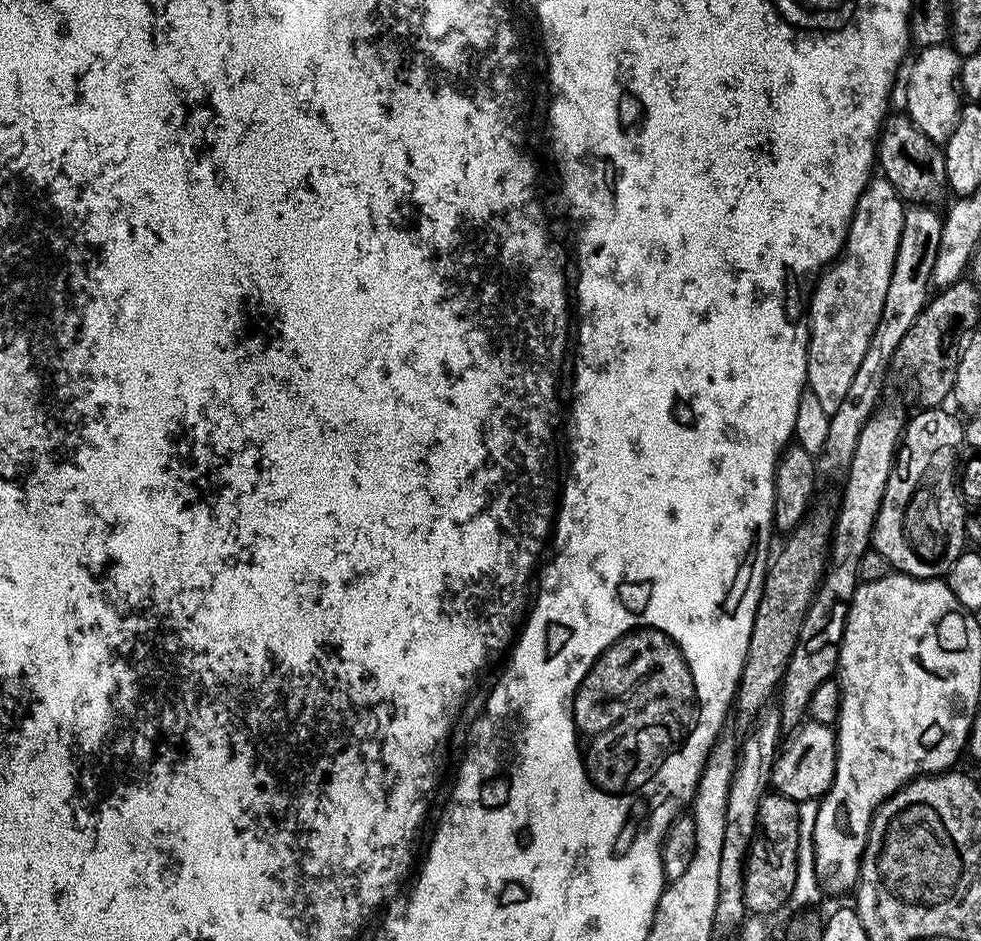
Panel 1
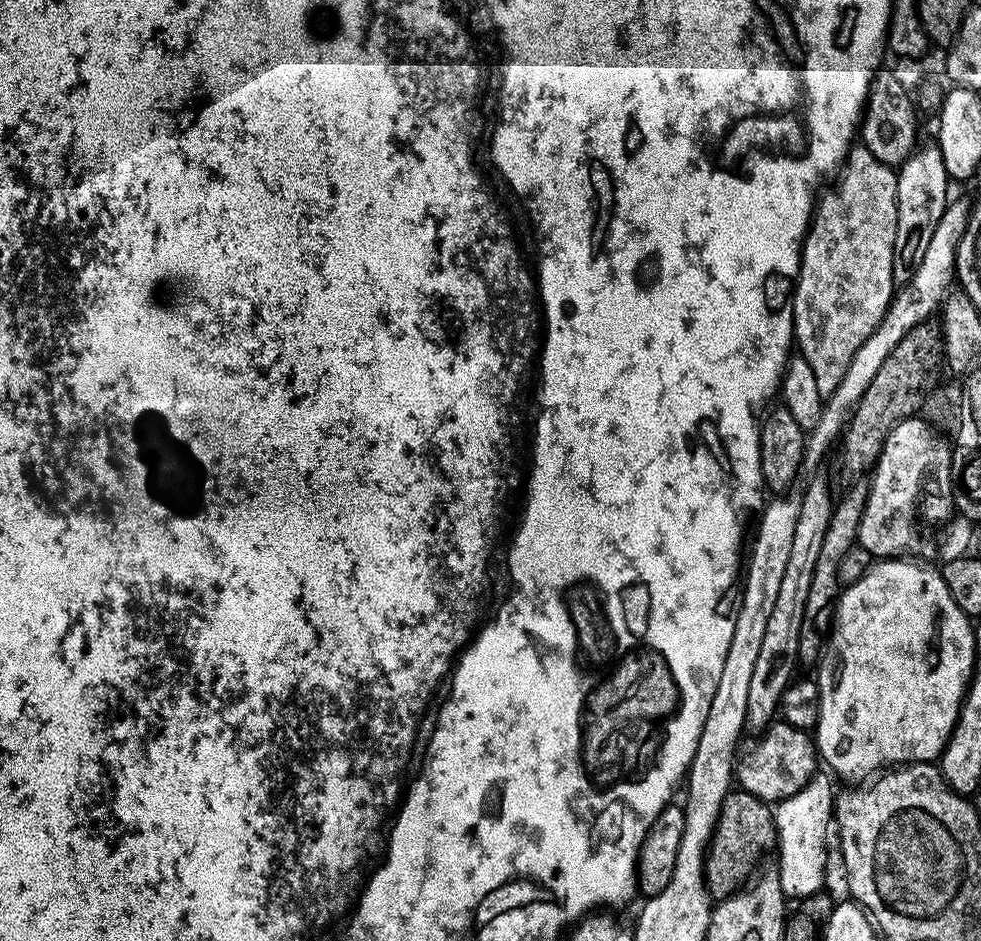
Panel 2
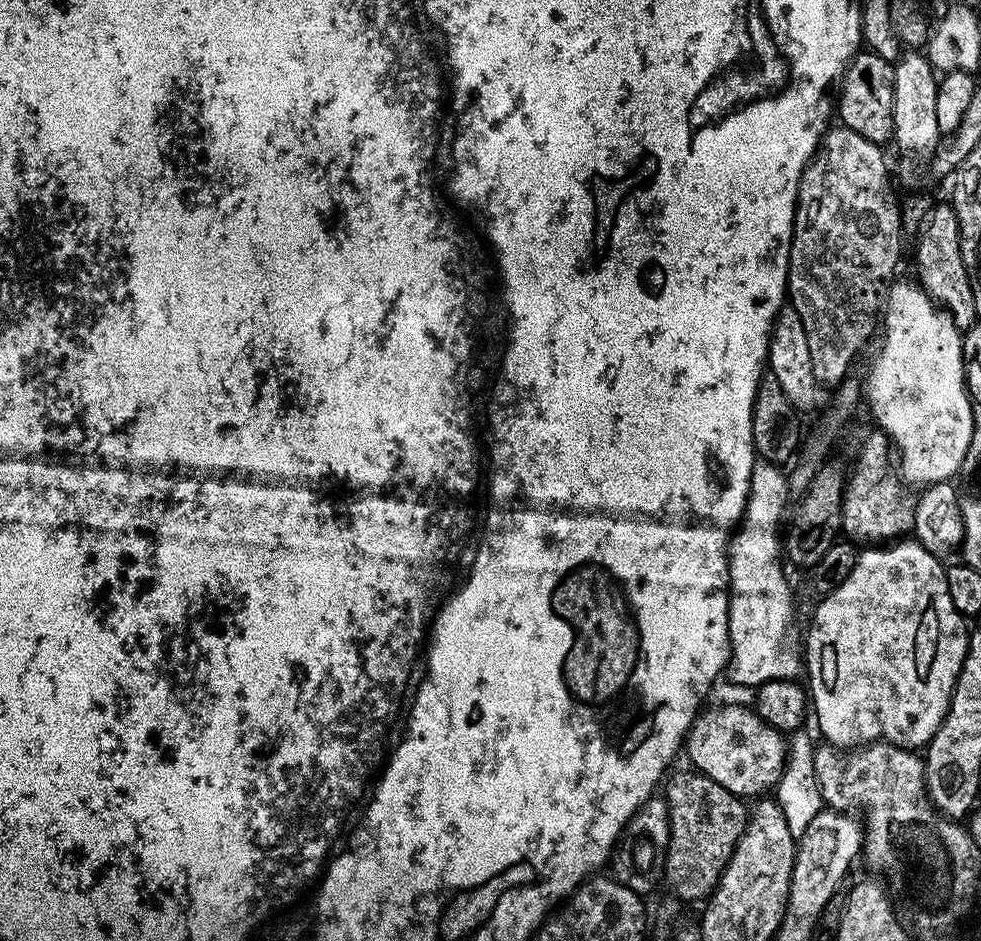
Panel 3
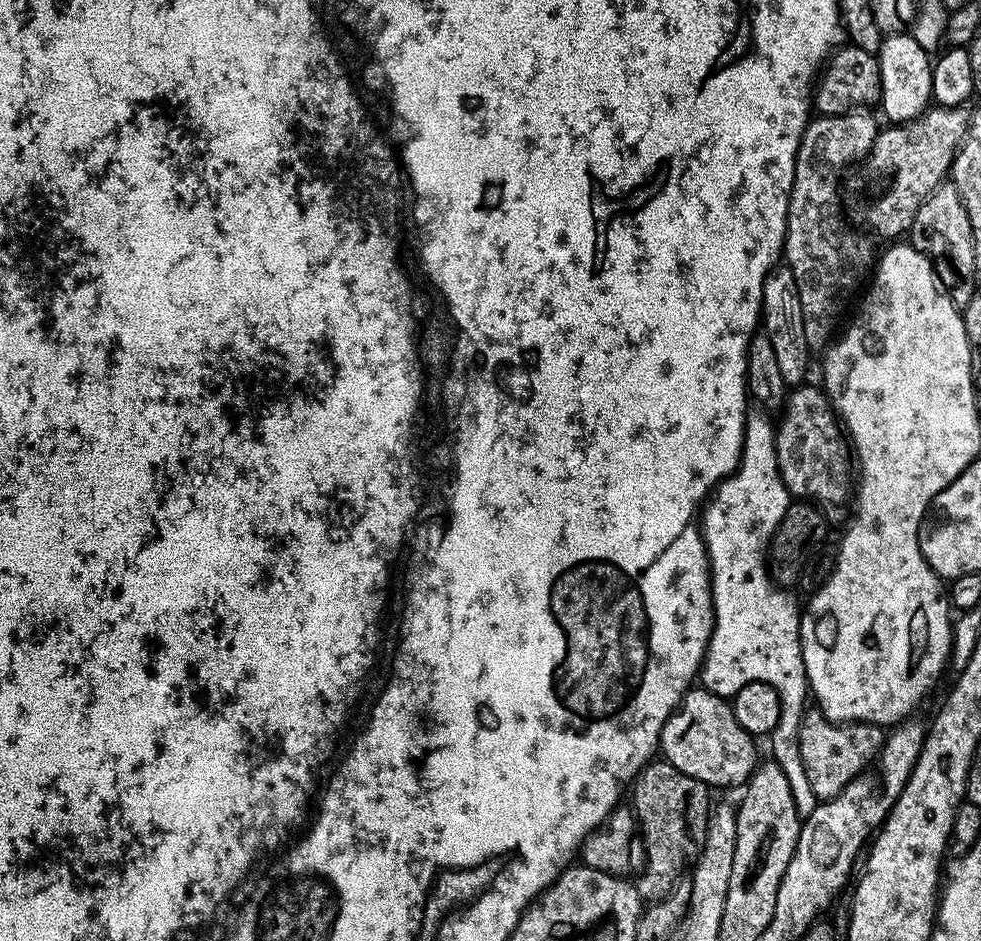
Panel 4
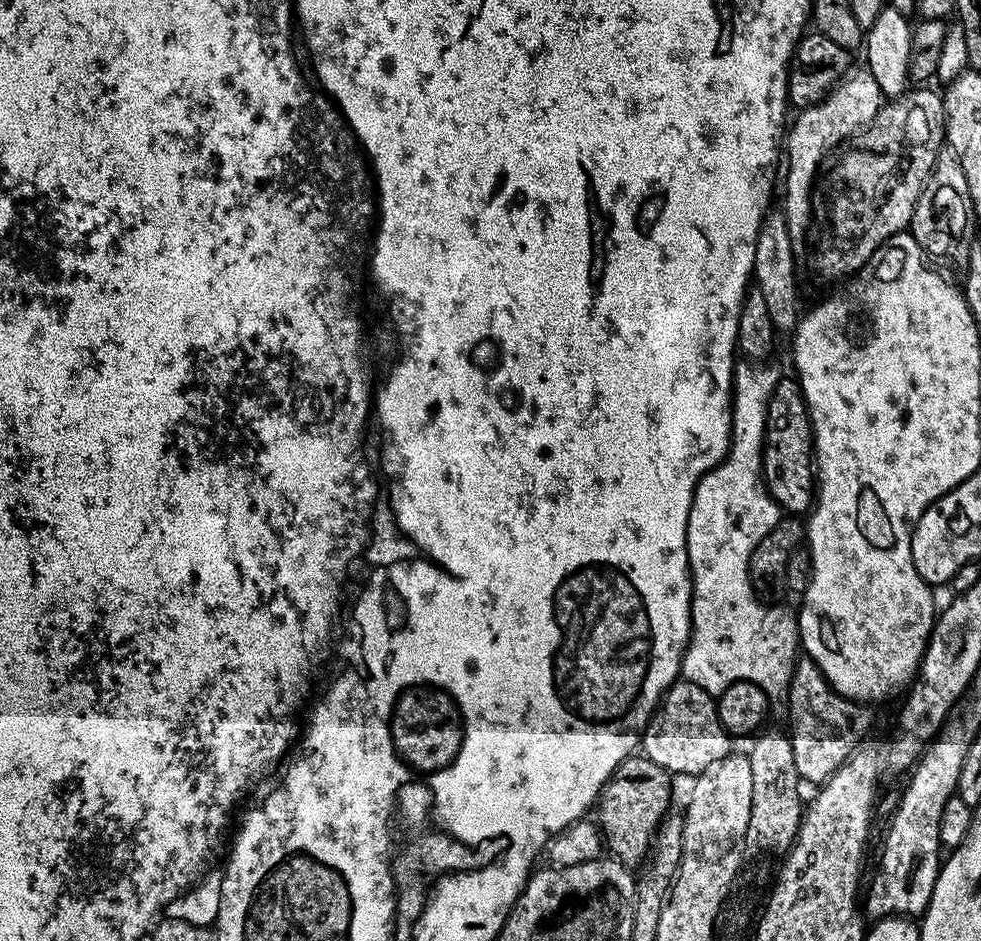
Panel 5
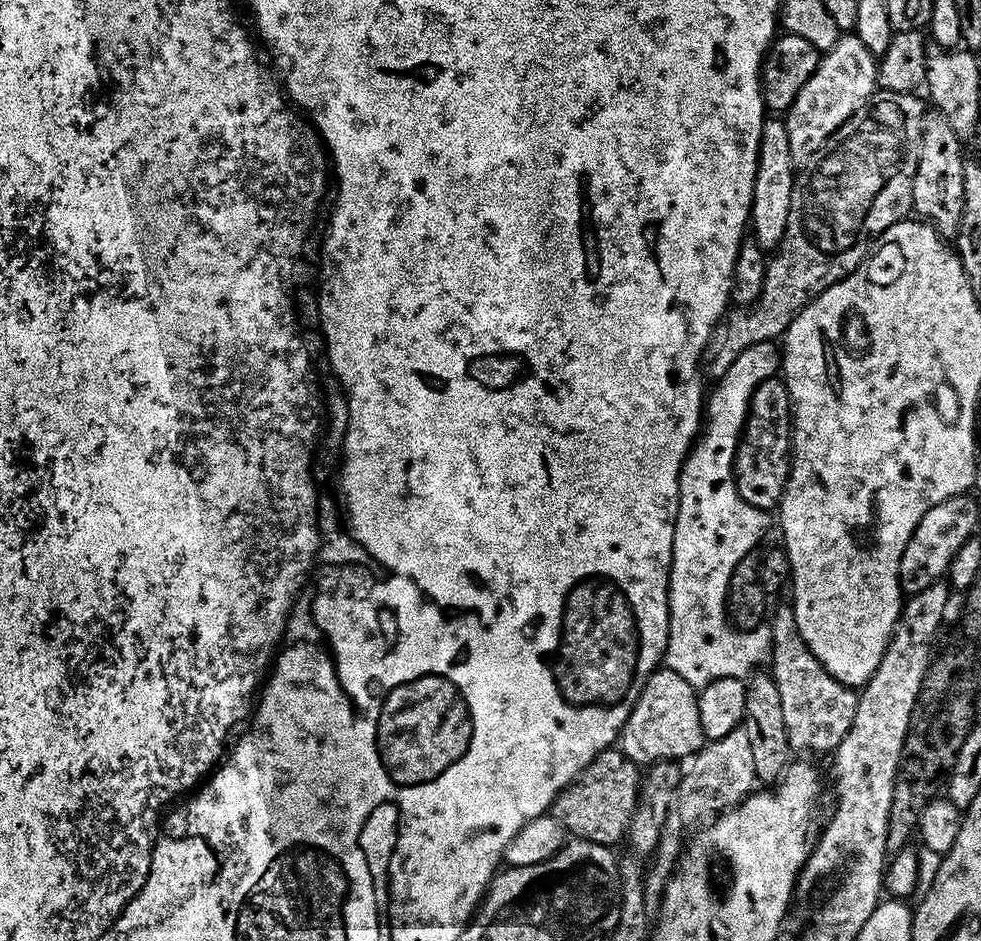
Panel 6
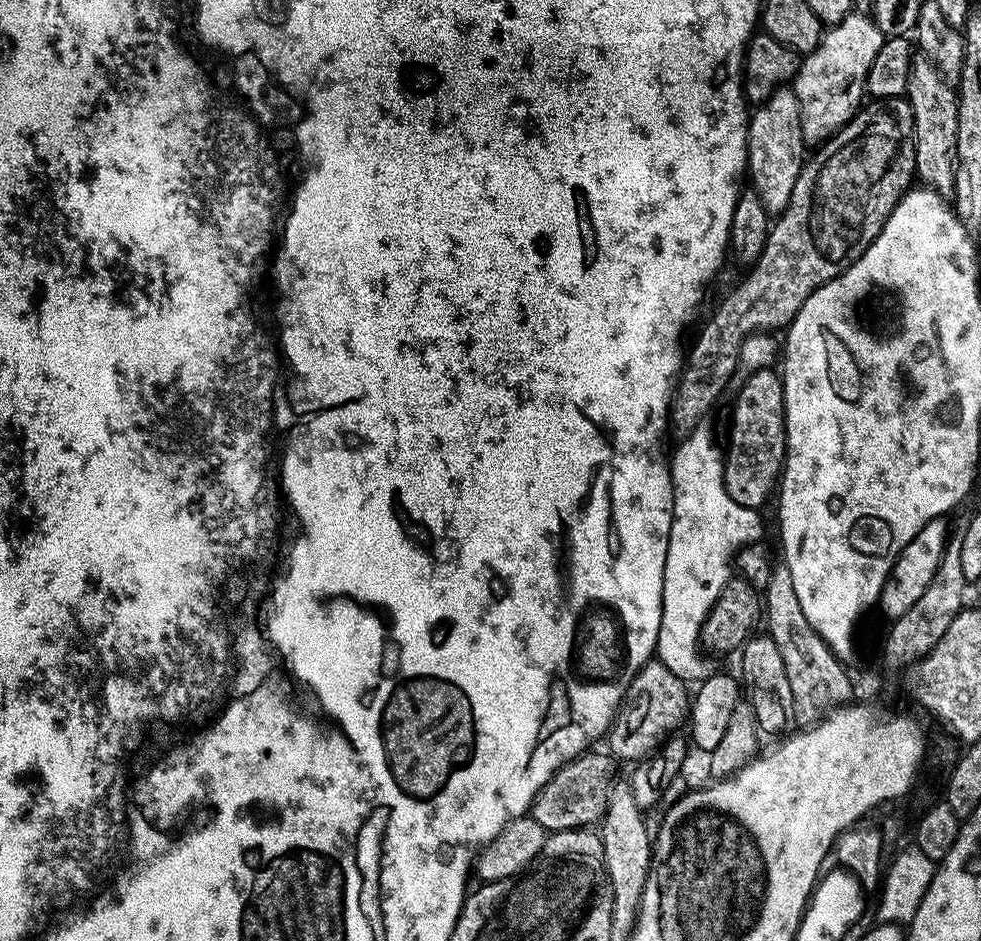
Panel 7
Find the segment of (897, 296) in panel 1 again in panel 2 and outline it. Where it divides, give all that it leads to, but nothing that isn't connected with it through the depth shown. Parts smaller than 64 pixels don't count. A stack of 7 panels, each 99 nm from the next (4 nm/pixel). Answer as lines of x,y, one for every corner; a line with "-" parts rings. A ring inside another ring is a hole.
935,142
921,143
908,157
908,161
899,165
896,172
898,226
894,230
894,285
903,286
910,282
924,261
934,229
938,227
938,221
950,203
948,184
950,185
950,177
946,162
942,162
942,150

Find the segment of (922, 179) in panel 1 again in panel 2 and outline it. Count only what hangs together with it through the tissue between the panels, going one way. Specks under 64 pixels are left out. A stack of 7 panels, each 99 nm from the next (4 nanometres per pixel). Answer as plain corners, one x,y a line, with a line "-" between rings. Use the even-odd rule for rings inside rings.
887,66
881,67
872,77
868,101
864,103
858,129
859,143
866,150
870,150
870,154
874,154
878,162
893,166
905,164
918,147
916,112
918,113
918,108
914,103
914,96
908,93
907,86

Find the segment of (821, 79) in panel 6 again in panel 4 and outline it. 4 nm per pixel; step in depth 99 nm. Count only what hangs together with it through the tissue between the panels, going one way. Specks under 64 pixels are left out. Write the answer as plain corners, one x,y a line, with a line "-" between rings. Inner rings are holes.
849,110
835,116
817,115
809,119
808,129
798,146
782,256
786,267
794,274
794,282
798,282
806,342
812,350
823,349
833,339
840,311
847,306
856,287
865,283
874,260
869,237
859,236
851,228
853,225
842,211
842,196
840,200
835,182
828,177
828,160
840,164
855,156
863,158
871,152
878,125
868,112
871,111

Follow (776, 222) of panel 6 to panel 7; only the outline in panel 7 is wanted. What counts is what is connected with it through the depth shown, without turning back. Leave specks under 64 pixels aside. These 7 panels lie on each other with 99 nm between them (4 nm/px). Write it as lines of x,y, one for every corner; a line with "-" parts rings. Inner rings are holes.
781,86
762,104
755,105
748,122
747,175
752,176
751,191
758,194
769,217
775,218
786,210
794,182
804,169
806,141
800,129
798,98
791,87

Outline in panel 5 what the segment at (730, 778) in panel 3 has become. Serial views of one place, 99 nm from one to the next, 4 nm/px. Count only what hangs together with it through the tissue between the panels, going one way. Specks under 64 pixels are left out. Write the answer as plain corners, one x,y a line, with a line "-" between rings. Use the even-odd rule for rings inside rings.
677,679
664,693
660,707
652,714
642,733
642,755
662,766
669,774
695,778
714,762
733,755
733,737
718,718
716,700
692,680

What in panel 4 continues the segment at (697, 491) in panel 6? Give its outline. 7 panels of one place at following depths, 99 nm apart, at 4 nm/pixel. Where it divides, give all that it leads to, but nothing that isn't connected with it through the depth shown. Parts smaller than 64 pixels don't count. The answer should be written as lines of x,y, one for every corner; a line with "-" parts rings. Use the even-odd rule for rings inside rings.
758,408
747,413
739,466
716,486
707,501
708,506
706,504
703,507
700,516
701,536
709,564
713,627
704,663
700,665
698,680
708,691
723,697
727,697
730,690
741,688
750,682
766,682
774,686
780,699
780,717
778,726
770,737
771,759
778,766
782,766
782,772
790,782
790,794
794,796
796,813
803,818
814,811
818,803
814,790
810,790
810,782
806,779
806,769
802,766
802,750
798,750
798,734
802,730
802,718
810,704
810,689
801,650
801,605
798,606
795,598
786,593
789,591
778,587
767,572
767,543
792,503
792,497
778,474
775,427
766,415
768,414
765,411

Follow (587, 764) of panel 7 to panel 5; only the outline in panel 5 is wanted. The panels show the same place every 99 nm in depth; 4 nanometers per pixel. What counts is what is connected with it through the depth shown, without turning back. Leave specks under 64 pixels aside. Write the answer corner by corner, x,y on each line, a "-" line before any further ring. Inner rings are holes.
633,754
623,760
600,791
595,819
607,851
621,864
639,866
644,863
648,849
652,847
656,827
670,811
668,799
672,796
672,784
668,780
671,780
670,774
662,766
650,762
642,754

